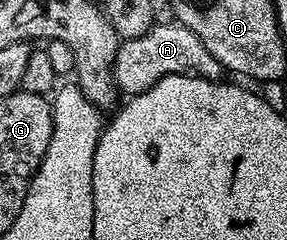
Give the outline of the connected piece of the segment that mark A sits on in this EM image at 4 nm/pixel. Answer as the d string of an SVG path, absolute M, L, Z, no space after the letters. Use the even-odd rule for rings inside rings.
M178 23L154 24L147 33L124 40L118 46L113 62L114 84L129 97L146 92L164 76L195 74L203 79L220 80L224 71L199 37Z

